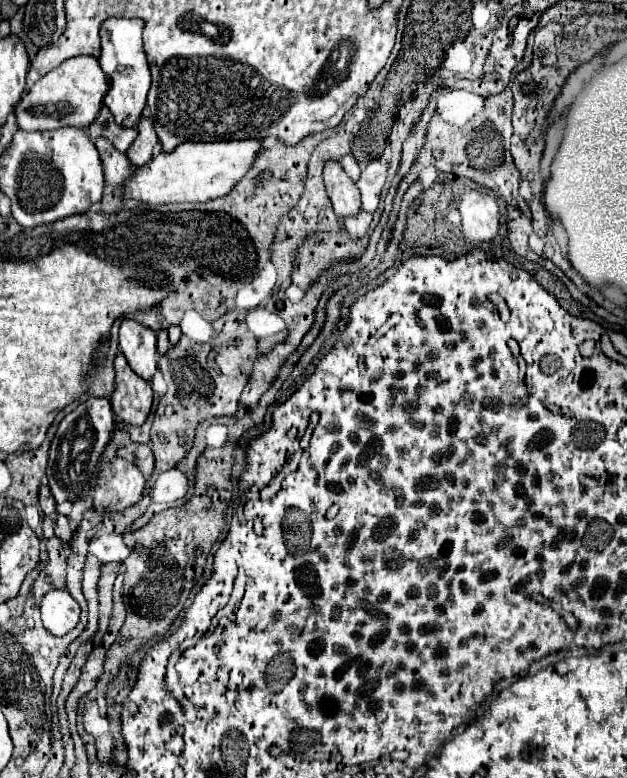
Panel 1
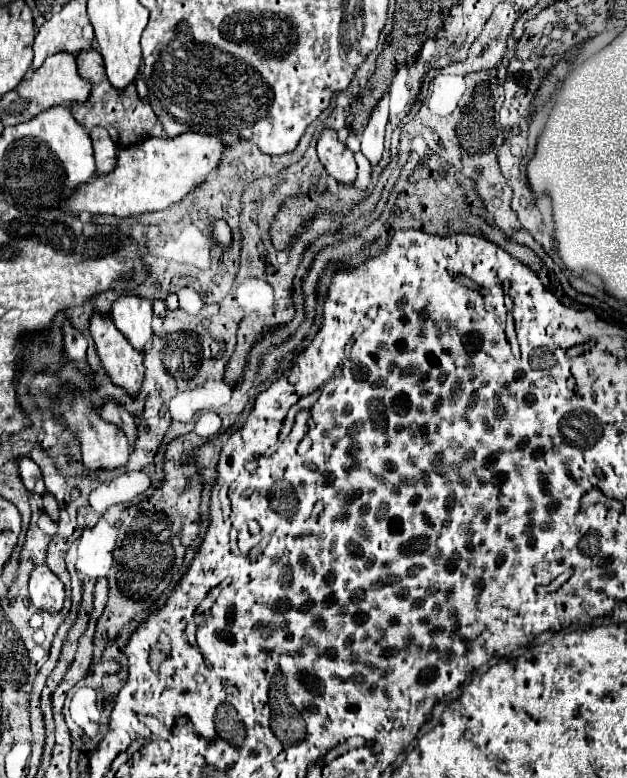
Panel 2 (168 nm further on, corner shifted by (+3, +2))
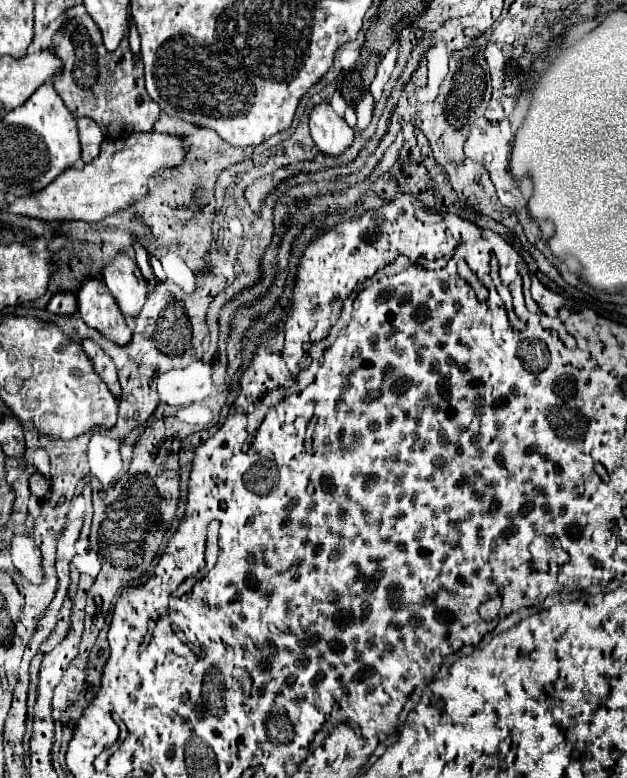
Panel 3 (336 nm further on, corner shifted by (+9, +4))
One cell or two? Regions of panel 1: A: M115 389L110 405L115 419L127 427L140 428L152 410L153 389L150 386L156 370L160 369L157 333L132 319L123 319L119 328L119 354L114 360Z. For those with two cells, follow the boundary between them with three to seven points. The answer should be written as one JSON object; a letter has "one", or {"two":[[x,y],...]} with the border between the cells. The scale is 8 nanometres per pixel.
{"A":{"two":[[119,353],[123,356],[129,367],[149,384]]}}

